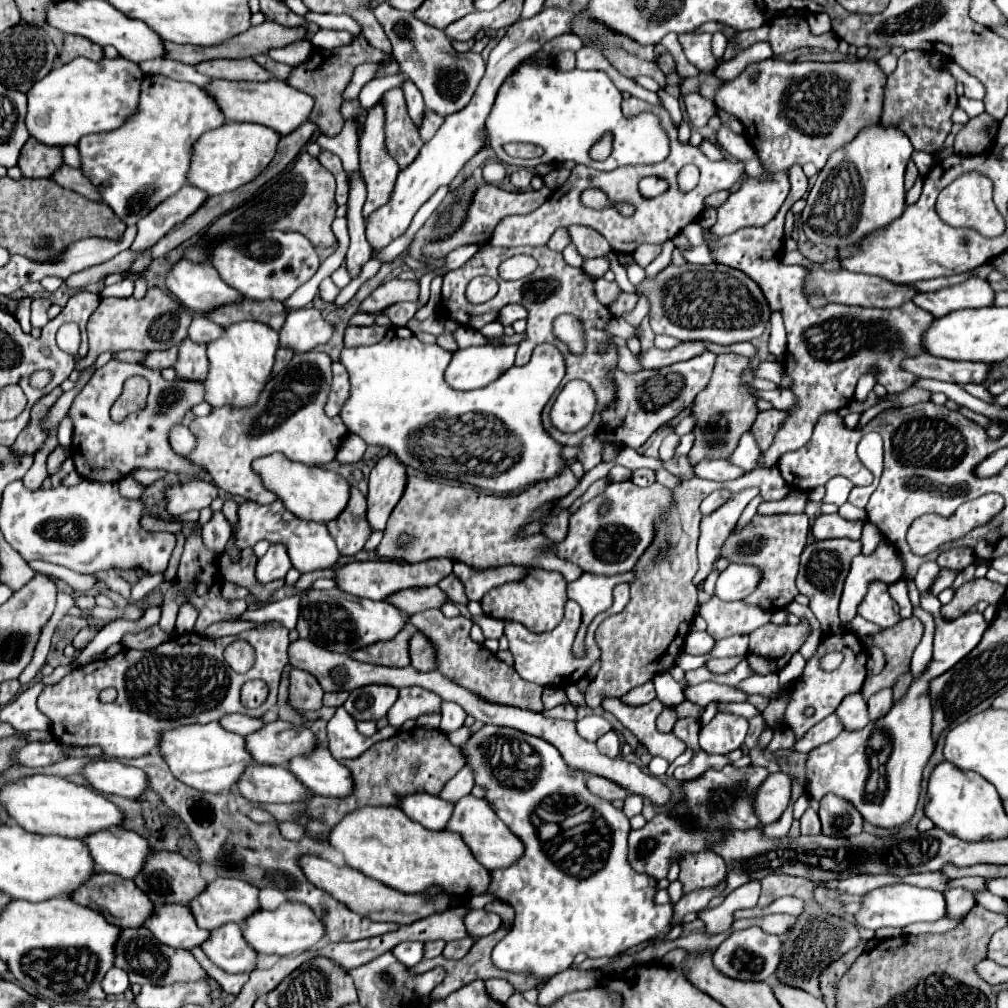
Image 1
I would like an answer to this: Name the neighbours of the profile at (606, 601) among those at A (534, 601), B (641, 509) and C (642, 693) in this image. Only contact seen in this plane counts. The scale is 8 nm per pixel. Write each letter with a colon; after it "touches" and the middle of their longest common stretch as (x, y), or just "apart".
A: touches (566, 590)
B: touches (607, 575)
C: apart

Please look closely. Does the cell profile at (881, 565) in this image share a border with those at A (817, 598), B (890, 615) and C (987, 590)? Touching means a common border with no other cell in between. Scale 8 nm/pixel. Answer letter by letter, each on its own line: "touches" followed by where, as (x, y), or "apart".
A: touches (842, 591)
B: touches (866, 593)
C: apart

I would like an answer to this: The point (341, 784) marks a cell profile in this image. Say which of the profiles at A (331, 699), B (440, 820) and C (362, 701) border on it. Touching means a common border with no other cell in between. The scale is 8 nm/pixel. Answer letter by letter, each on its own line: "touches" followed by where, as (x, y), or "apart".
A: apart
B: apart
C: apart

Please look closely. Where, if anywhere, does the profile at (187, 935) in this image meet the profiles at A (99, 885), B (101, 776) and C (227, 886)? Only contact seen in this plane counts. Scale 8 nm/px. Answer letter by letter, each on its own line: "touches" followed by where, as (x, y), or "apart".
A: touches (149, 916)
B: apart
C: touches (196, 920)

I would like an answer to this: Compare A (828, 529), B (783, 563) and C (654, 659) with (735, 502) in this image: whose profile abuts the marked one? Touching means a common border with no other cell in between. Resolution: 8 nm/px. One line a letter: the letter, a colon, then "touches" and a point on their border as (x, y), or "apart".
A: apart
B: touches (724, 542)
C: touches (696, 553)

